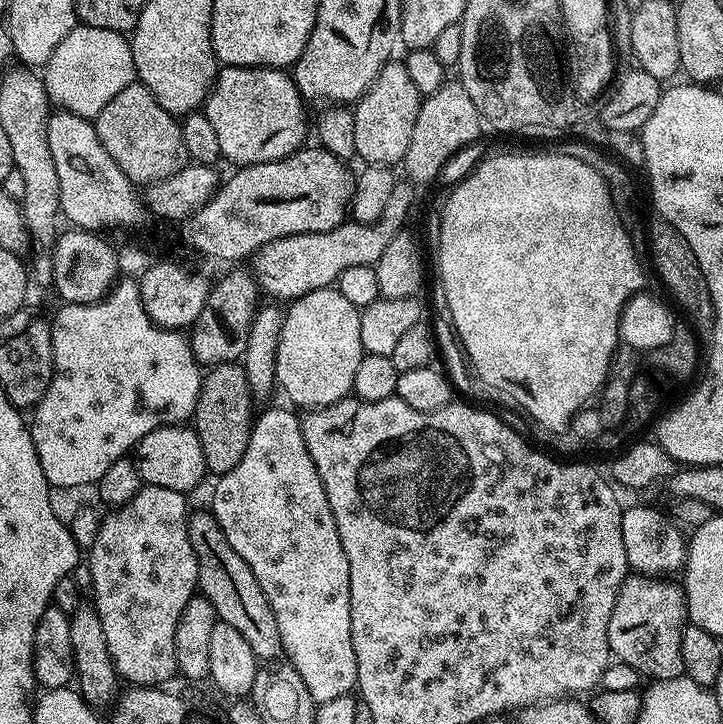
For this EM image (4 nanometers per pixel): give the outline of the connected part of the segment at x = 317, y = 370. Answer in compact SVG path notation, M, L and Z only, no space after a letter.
M335 286L314 290L287 305L282 322L282 338L276 351L276 383L279 391L288 395L287 403L297 409L315 410L337 404L351 393L358 362L366 354L362 346L361 309L354 307Z

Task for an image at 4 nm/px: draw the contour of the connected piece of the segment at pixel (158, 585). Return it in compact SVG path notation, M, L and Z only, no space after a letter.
M144 486L141 487L141 490L138 494L134 494L134 498L130 500L128 504L121 505L117 510L112 510L112 512L103 517L100 521L100 532L97 534L97 540L91 546L90 551L87 553L86 556L86 564L88 560L88 572L92 575L92 592L96 595L96 602L94 602L94 609L97 615L100 616L102 622L102 629L103 633L106 634L106 645L109 646L109 654L113 660L113 666L116 668L116 671L119 673L121 677L127 682L129 685L132 686L164 686L167 685L167 680L171 678L173 675L174 677L177 675L178 669L176 666L176 651L174 650L174 634L178 630L178 618L182 618L182 610L186 610L186 602L190 602L190 598L192 596L197 595L198 592L198 585L196 579L198 578L198 562L194 558L194 546L190 546L190 538L188 537L188 518L190 515L190 507L188 508L188 504L186 501L185 493L183 492L175 492L174 490L166 490L162 486Z

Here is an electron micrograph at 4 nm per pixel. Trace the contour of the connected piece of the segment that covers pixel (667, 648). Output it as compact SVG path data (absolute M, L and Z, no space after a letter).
M632 574L620 587L620 596L614 604L614 614L610 614L608 631L609 653L619 663L634 666L641 677L649 681L678 678L684 675L682 662L682 630L688 620L688 605L684 602L684 590L679 583L666 584L665 579L651 578L647 575Z

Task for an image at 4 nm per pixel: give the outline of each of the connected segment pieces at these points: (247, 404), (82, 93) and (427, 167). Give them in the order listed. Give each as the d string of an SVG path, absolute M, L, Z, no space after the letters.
M239 363L217 364L207 369L200 381L200 393L194 413L194 427L198 442L202 442L204 467L209 473L223 474L234 470L246 454L254 423L254 397L250 382Z
M77 23L66 34L66 38L58 43L47 64L43 66L42 79L49 101L65 111L95 118L102 106L110 102L110 98L122 94L126 86L137 83L129 37L122 32Z
M459 82L444 84L432 93L425 95L420 101L418 122L414 122L414 135L410 137L410 146L406 146L406 154L402 161L407 179L417 186L428 184L448 164L448 159L455 152L463 150L480 136L482 121L480 110L474 106L474 98L466 94Z

